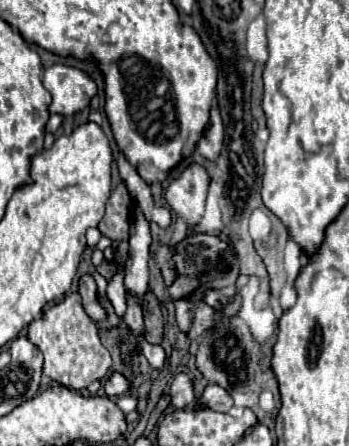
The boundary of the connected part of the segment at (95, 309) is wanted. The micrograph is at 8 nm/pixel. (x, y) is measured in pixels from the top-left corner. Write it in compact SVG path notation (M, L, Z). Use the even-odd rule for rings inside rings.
M92 274L80 276L78 294L82 296L82 306L84 306L86 314L92 318L92 322L96 322L96 324L104 322L106 320L106 310L98 300L98 288L96 288L96 282L94 282Z

